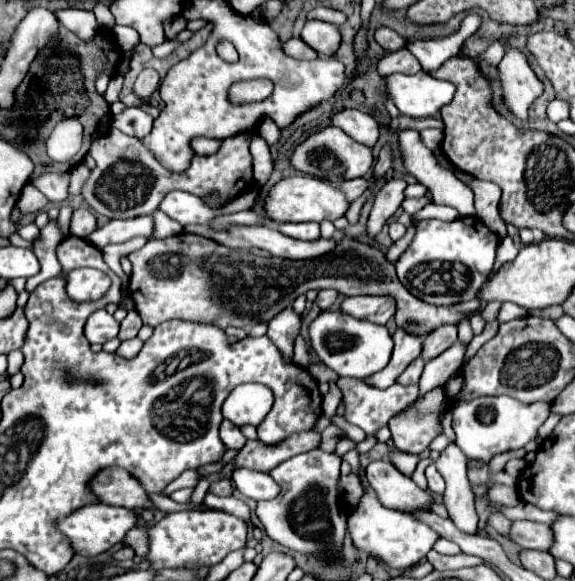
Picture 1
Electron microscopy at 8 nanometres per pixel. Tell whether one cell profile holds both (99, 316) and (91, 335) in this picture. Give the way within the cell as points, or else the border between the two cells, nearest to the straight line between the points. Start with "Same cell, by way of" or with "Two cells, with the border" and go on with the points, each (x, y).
Same cell, by way of (91, 329)

